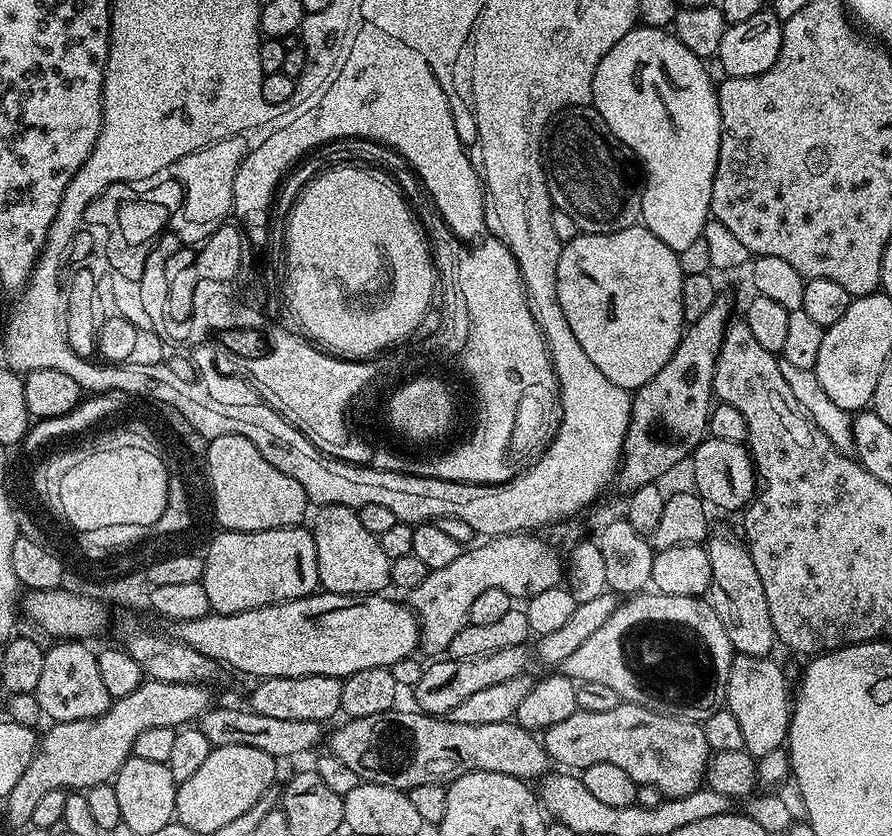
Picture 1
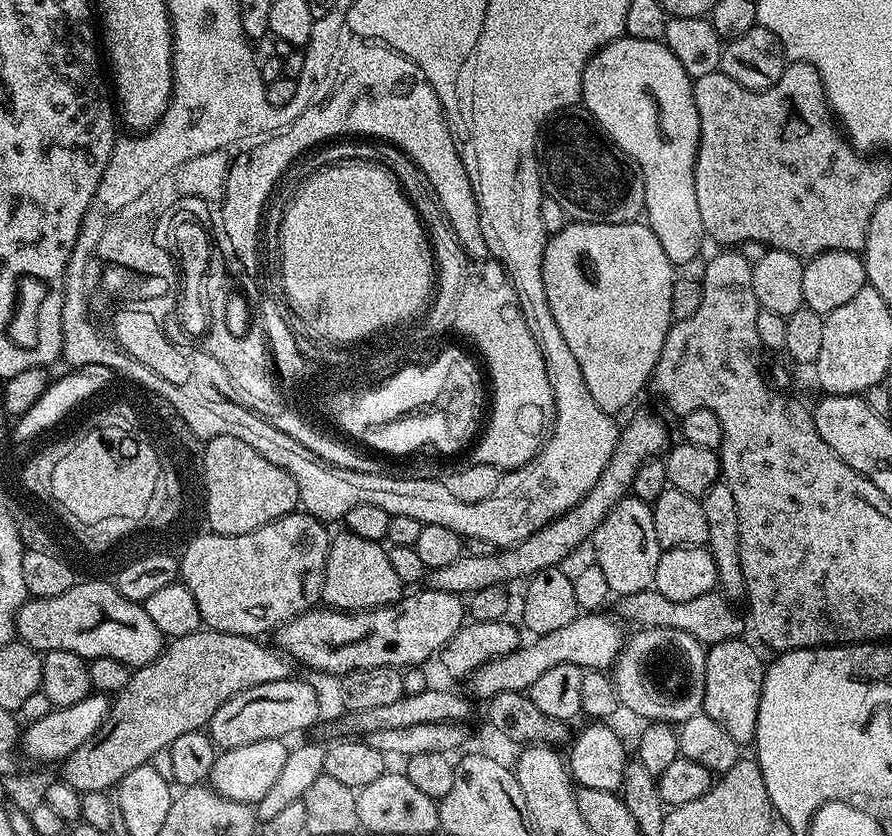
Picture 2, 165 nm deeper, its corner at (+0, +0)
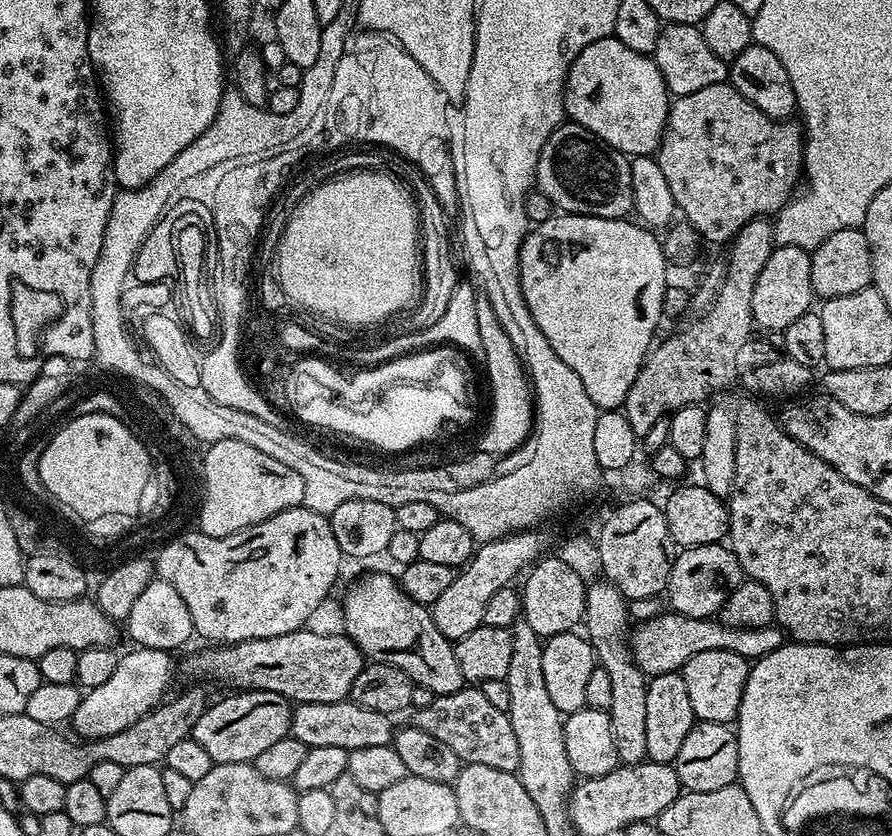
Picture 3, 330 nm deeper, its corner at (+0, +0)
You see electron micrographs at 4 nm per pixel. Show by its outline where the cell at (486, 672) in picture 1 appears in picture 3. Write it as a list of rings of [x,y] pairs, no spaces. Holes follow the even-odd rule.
[[[665,610],[661,616],[652,616],[630,632],[630,651],[632,659],[642,669],[645,677],[651,678],[667,672],[680,672],[694,654],[703,654],[706,650],[730,650],[742,654],[750,662],[761,660],[766,654],[778,650],[786,642],[786,633],[779,626],[764,628],[739,628],[728,626],[719,618],[690,618]]]

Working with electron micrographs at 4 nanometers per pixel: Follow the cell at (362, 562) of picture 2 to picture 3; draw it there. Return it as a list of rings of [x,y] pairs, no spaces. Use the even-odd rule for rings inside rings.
[[[372,572],[356,580],[344,596],[344,628],[346,635],[355,642],[358,650],[374,664],[398,666],[402,674],[411,678],[413,685],[426,686],[437,696],[454,694],[465,687],[462,670],[458,670],[453,641],[438,630],[431,611],[414,602],[404,593],[395,579],[384,572]]]

